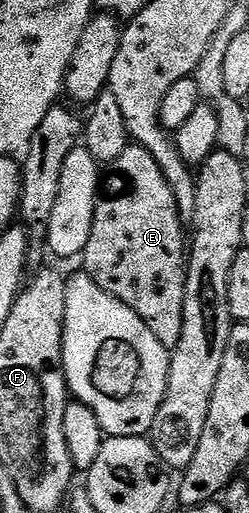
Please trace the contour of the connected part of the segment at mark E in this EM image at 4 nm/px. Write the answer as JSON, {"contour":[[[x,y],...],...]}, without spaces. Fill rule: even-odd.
{"contour":[[[129,146],[123,157],[116,159],[104,176],[103,197],[98,198],[95,205],[95,221],[91,225],[91,237],[87,240],[83,256],[83,270],[93,278],[95,285],[99,285],[99,289],[130,307],[169,352],[177,348],[179,337],[183,337],[187,231],[181,226],[183,220],[175,193],[171,193],[171,185],[167,185],[163,169],[155,165],[155,157],[151,157],[147,149]]]}

